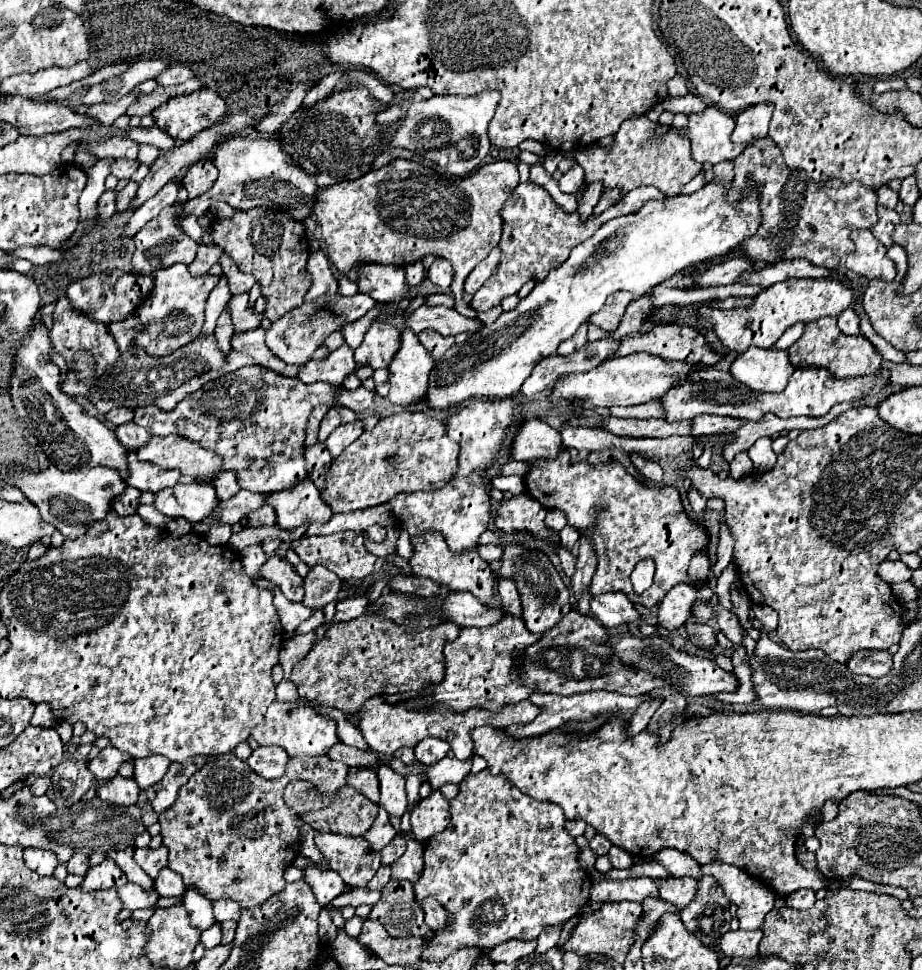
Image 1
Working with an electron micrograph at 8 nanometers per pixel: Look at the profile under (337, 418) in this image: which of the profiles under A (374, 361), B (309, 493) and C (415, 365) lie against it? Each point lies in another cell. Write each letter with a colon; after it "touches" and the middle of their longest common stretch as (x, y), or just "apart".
A: apart
B: apart
C: apart

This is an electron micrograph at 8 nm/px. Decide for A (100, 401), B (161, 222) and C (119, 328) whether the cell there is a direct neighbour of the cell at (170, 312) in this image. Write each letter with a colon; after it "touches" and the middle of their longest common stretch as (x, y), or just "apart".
A: touches (170, 352)
B: touches (171, 265)
C: touches (138, 330)

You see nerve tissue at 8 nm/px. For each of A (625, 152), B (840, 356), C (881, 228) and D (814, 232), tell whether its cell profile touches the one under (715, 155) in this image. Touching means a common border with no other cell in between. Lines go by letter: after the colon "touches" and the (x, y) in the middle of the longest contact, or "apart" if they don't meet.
A: touches (690, 147)
B: apart
C: apart
D: touches (740, 152)

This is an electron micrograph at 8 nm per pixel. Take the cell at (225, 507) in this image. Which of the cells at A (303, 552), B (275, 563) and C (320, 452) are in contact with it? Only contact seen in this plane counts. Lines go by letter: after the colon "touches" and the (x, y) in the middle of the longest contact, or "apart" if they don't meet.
A: apart
B: apart
C: apart

